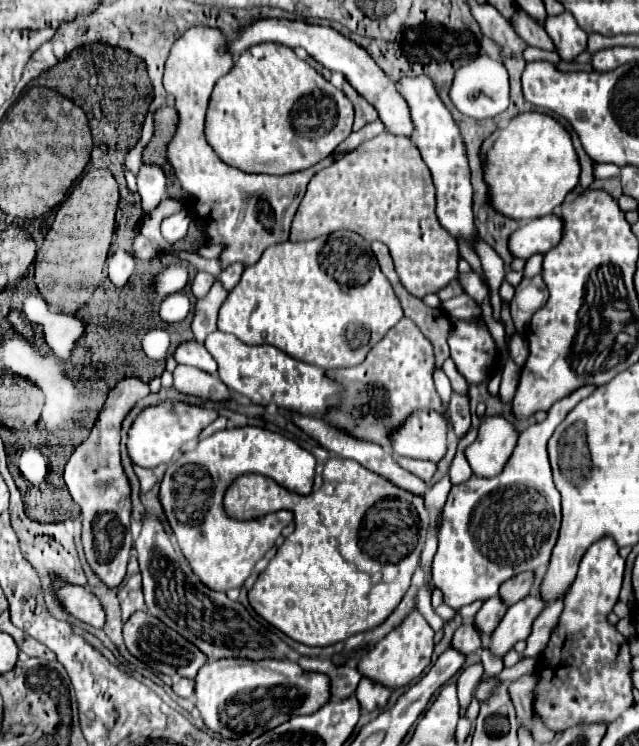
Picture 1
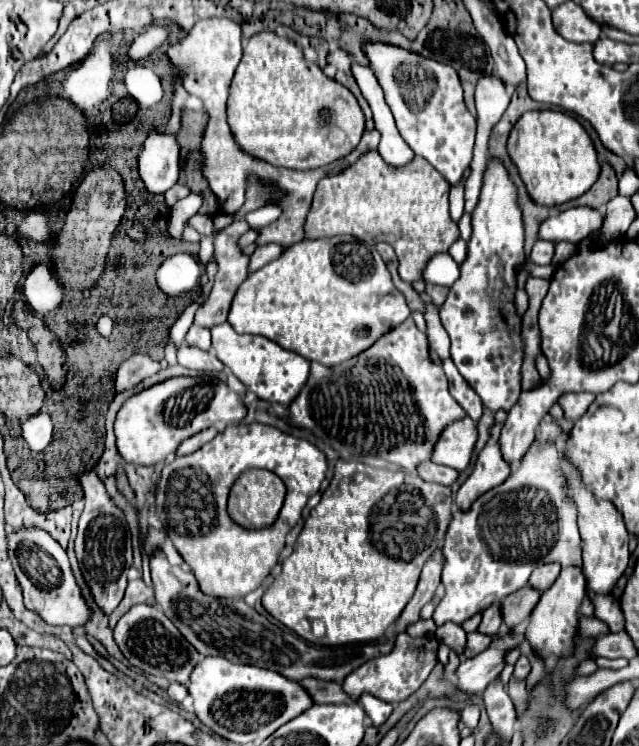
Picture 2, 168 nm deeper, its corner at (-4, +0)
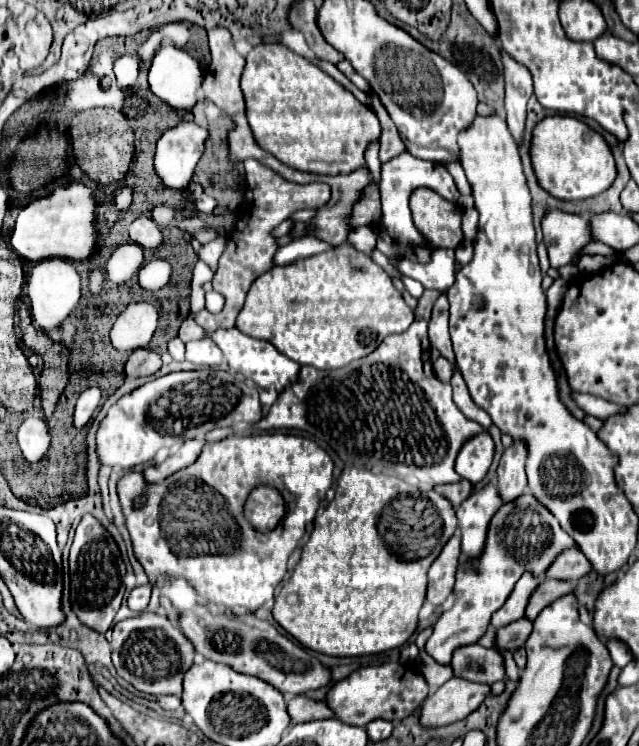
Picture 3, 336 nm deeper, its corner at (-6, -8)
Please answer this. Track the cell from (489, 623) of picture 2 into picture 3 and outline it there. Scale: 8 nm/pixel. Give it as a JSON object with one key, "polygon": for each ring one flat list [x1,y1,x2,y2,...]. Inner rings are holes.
{"polygon":[[525,574,517,584,515,590,511,592,511,596,507,598,507,602,503,604,503,608,499,608,499,612,495,612,495,616,491,616,491,626,493,628,503,628,515,620,519,620,525,612,527,600,531,596,531,592,535,590,537,584,541,584,545,580,545,576,533,578,531,574]]}

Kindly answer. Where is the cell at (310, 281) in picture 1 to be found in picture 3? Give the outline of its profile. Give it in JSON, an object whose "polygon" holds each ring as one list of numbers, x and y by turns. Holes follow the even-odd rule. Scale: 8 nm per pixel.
{"polygon":[[341,244,333,250,297,260,287,266,273,266,259,276,245,298,245,304,237,316,237,328,259,340,267,340,279,348,287,358,301,366,315,366,319,370,343,368,353,360,371,354,385,336,393,332,405,332,415,320,413,310,405,304,403,296,393,286,389,274,373,262,371,256,355,250,349,244]]}

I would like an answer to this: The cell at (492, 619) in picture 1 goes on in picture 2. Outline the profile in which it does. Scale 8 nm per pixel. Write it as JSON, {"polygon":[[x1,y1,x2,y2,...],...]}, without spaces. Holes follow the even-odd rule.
{"polygon":[[525,586,525,588,509,594,501,606,505,626,515,628,517,624,521,624,531,614,535,604,539,602,539,596,541,596,541,592,533,586]]}

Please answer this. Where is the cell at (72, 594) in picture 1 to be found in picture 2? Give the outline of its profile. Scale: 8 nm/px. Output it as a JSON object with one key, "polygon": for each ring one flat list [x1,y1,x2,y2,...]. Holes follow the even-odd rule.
{"polygon":[[37,526,9,530,7,532,7,554,9,554,9,560,13,564,17,582,19,582,19,586,23,590,23,604,31,612,35,612,39,618,43,618,51,626,71,626,71,628,77,628,77,626,85,624,85,616,89,616,89,606,83,600,81,590,79,590,79,586,77,586,77,582,73,578,73,572,69,568,69,560,67,560,65,550,59,546,59,542,49,532,45,532,43,528,37,528]]}

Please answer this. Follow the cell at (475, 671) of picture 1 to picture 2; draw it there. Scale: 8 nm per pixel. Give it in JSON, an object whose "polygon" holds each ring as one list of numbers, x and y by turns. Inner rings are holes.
{"polygon":[[467,706,465,710,463,710,463,714,461,714,461,720,463,720,463,724,467,726,467,728,475,728,477,726,477,722,479,722,479,708,477,706]]}

